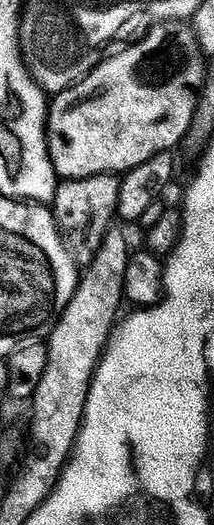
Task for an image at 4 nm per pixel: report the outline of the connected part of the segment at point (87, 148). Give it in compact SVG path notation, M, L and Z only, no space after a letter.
M129 44L125 50L112 54L98 61L91 73L48 103L45 135L49 141L51 164L58 179L83 180L100 174L123 176L128 170L139 168L139 164L147 164L147 160L155 156L176 151L176 146L184 143L185 135L191 128L197 114L196 102L171 104L143 101L137 94L137 78L143 72L143 60L137 55L137 49Z

